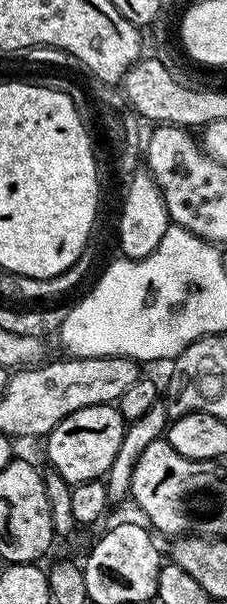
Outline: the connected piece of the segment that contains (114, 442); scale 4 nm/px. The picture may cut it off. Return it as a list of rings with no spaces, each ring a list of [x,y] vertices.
[[[89,405],[85,409],[77,409],[77,413],[69,413],[46,436],[47,459],[50,466],[72,485],[103,479],[113,465],[117,451],[121,448],[125,430],[125,420],[121,417],[118,406]]]

